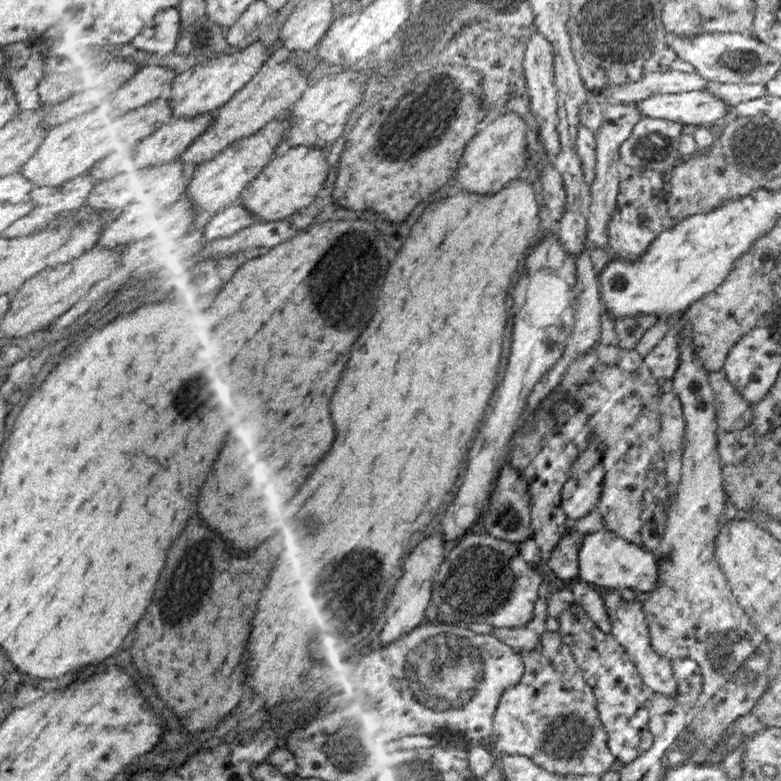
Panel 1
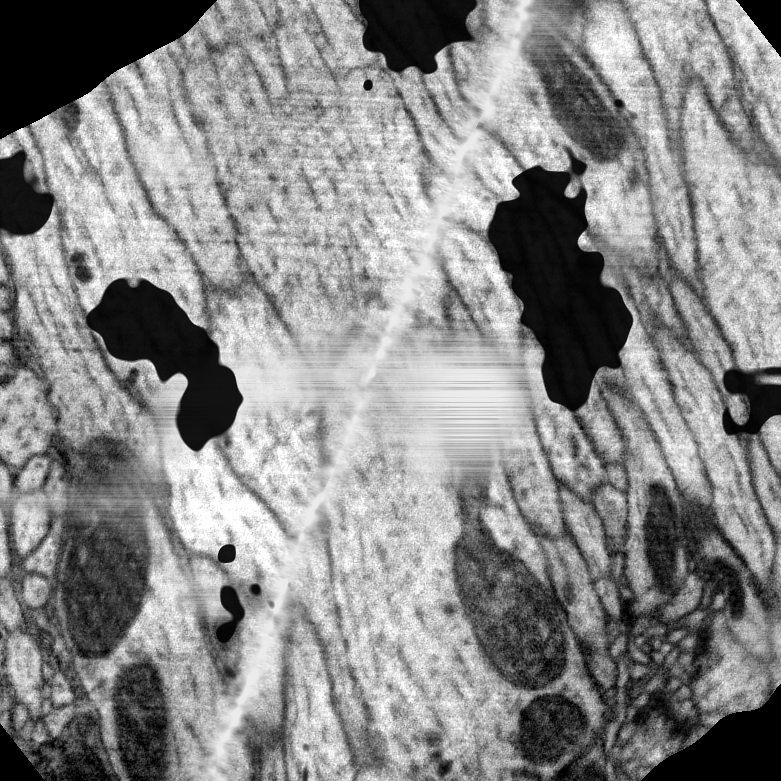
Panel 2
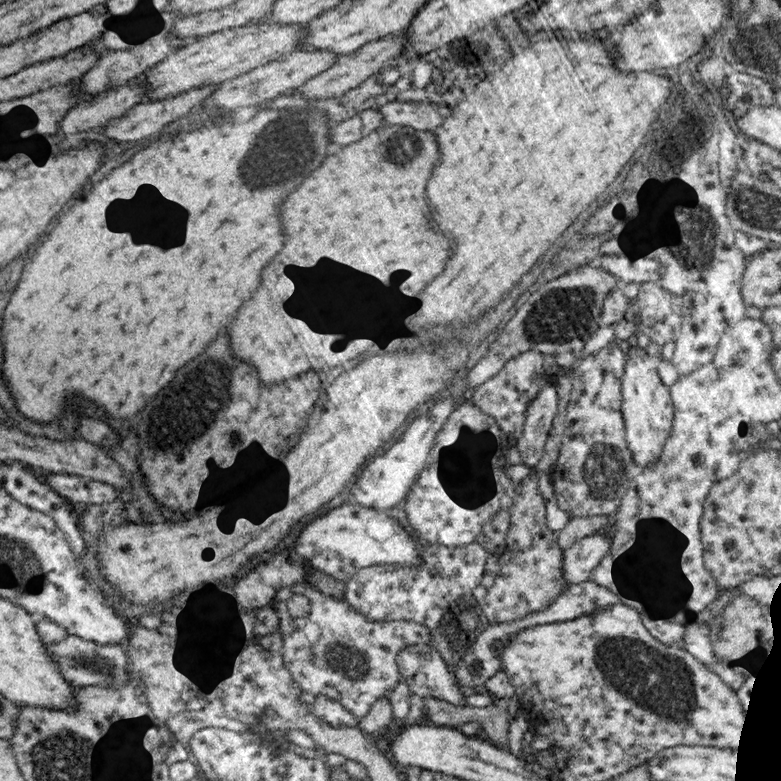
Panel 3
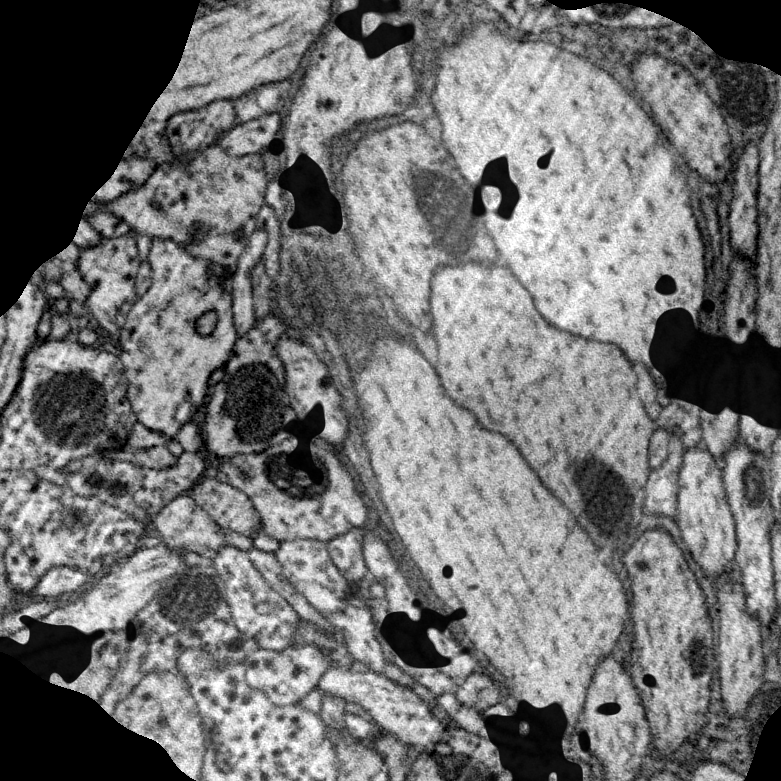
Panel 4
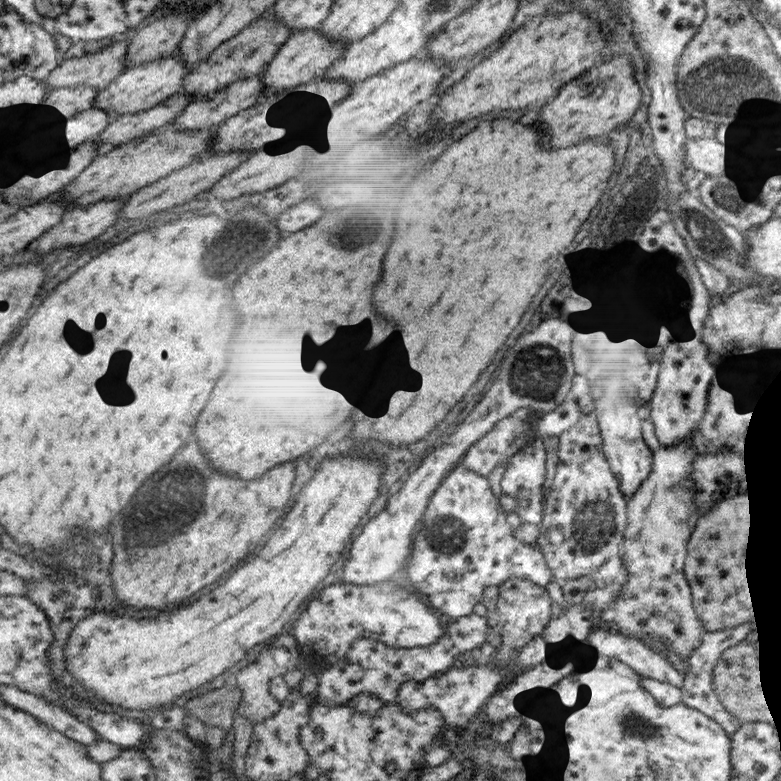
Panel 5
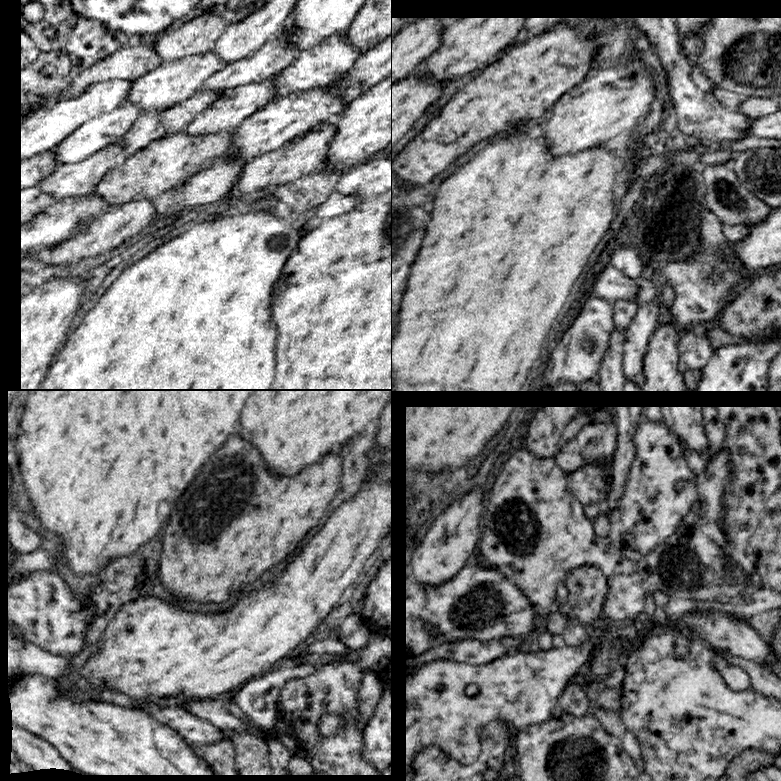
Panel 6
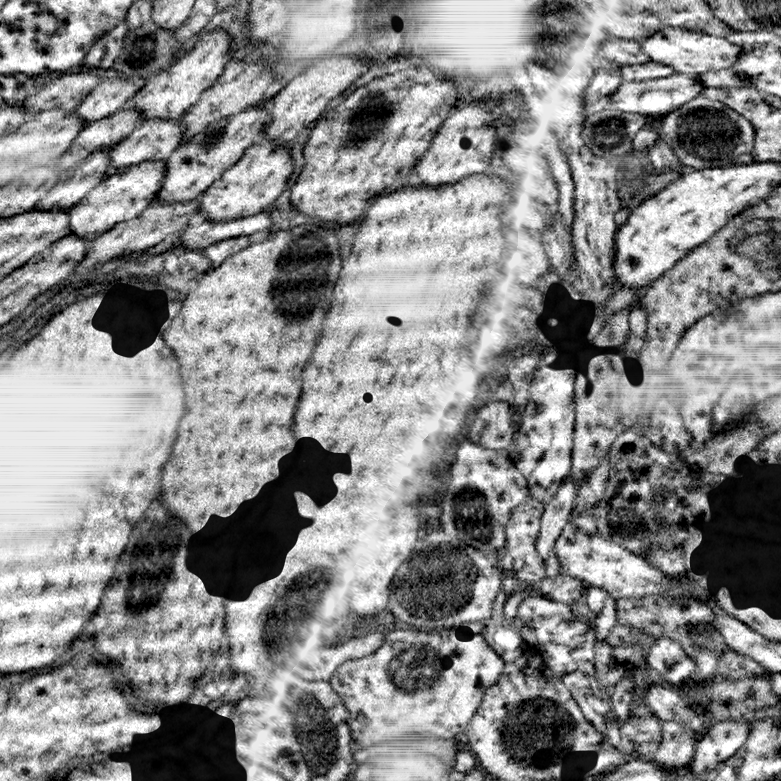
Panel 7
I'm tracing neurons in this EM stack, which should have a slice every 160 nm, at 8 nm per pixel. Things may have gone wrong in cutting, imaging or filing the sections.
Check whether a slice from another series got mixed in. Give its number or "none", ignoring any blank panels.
2

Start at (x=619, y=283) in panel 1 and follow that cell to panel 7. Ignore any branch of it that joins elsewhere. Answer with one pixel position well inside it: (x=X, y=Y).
(x=686, y=214)

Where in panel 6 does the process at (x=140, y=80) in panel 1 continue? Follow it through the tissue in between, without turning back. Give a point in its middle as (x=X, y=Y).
(x=242, y=40)

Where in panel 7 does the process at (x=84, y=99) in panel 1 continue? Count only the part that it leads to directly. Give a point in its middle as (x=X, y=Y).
(x=68, y=93)

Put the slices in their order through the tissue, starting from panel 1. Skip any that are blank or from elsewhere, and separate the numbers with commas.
1, 7, 4, 6, 5, 3

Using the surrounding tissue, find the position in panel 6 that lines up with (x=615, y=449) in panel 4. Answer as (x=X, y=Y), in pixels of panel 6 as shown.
(x=341, y=256)

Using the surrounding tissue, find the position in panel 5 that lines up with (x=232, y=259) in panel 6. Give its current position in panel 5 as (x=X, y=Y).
(x=168, y=281)

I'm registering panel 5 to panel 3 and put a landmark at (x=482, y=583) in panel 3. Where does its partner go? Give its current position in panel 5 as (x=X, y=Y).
(x=478, y=646)

